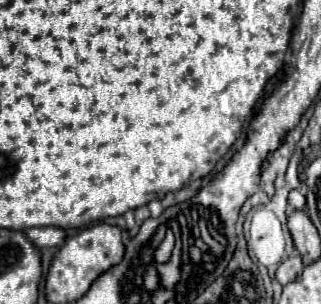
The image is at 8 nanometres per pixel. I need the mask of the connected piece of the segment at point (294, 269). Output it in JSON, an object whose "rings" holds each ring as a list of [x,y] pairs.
{"rings":[[[289,257],[279,265],[275,277],[281,285],[287,285],[289,281],[297,281],[297,277],[301,277],[301,269],[303,269],[301,257]]]}

